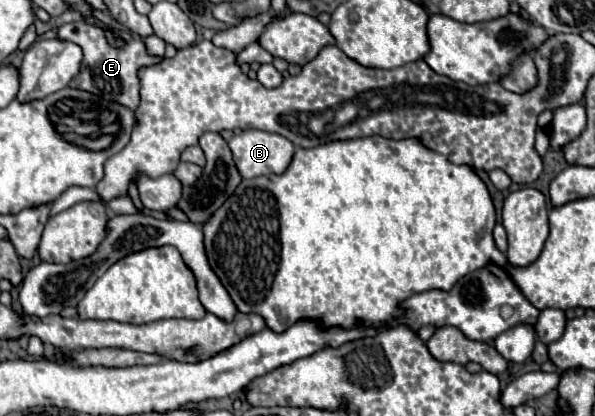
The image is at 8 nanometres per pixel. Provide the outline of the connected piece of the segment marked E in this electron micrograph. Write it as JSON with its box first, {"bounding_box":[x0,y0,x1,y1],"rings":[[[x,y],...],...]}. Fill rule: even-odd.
{"bounding_box":[57,21,163,109],"rings":[[[75,21],[75,23],[65,23],[57,29],[57,39],[65,41],[69,39],[71,43],[79,45],[83,49],[83,63],[81,63],[81,71],[75,79],[71,79],[69,87],[75,89],[83,89],[89,91],[93,95],[99,95],[107,101],[115,101],[121,103],[125,107],[137,109],[141,103],[141,83],[139,83],[139,69],[143,67],[151,67],[163,61],[163,57],[155,57],[147,53],[147,47],[143,43],[143,39],[135,39],[131,37],[129,31],[119,31],[115,29],[115,37],[123,41],[121,47],[115,47],[107,41],[107,27],[95,27],[95,25],[87,25],[85,21]]]}

